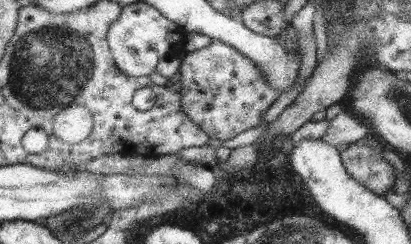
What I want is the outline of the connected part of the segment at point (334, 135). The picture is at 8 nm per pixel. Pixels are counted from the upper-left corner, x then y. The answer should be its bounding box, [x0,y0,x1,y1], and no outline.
[320,109,371,147]

